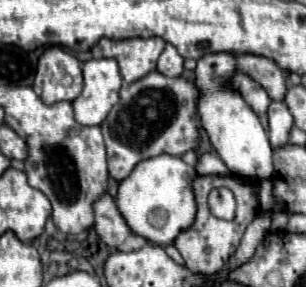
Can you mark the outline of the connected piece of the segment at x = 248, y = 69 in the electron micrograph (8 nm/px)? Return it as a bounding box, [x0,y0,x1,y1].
[234,54,286,100]

